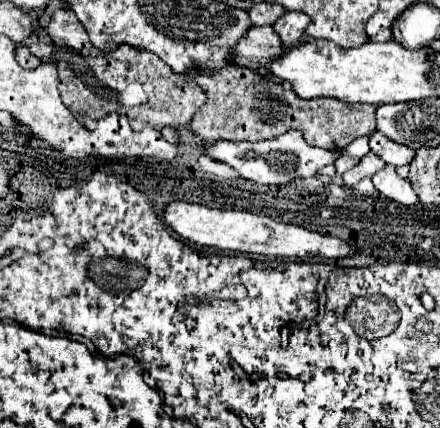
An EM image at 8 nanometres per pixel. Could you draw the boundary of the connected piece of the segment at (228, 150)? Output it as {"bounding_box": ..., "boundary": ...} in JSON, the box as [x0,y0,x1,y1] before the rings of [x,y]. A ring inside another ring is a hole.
{"bounding_box":[204,131,340,185],"boundary":[[[288,131],[272,141],[256,141],[256,143],[250,143],[250,141],[234,143],[234,141],[218,139],[218,141],[210,143],[208,147],[204,147],[204,153],[216,161],[230,165],[244,179],[250,179],[250,181],[256,181],[262,185],[284,185],[284,183],[294,181],[296,177],[312,177],[324,165],[334,163],[340,157],[340,153],[336,153],[336,151],[310,147],[304,141],[302,133],[298,133],[298,131]]]}

